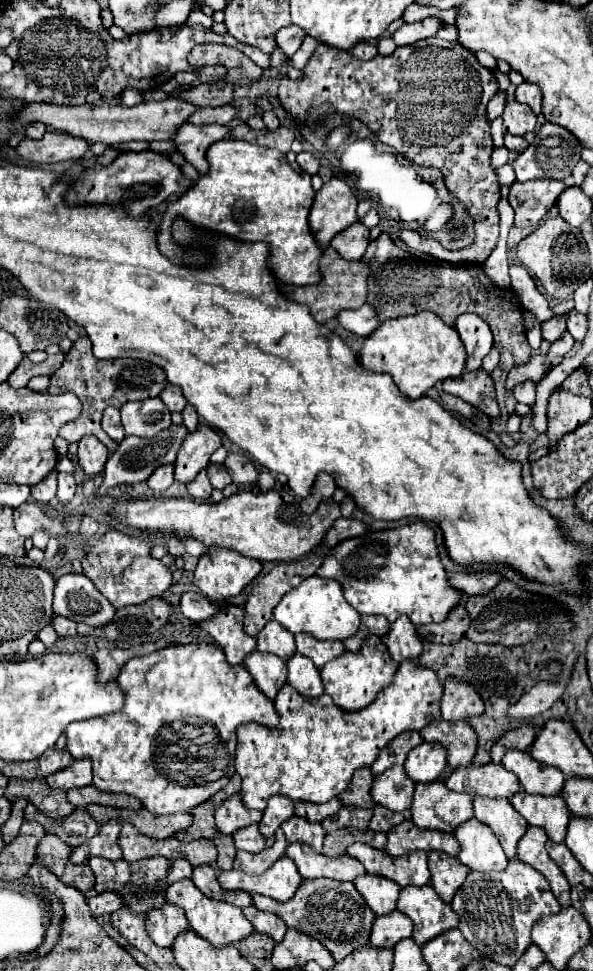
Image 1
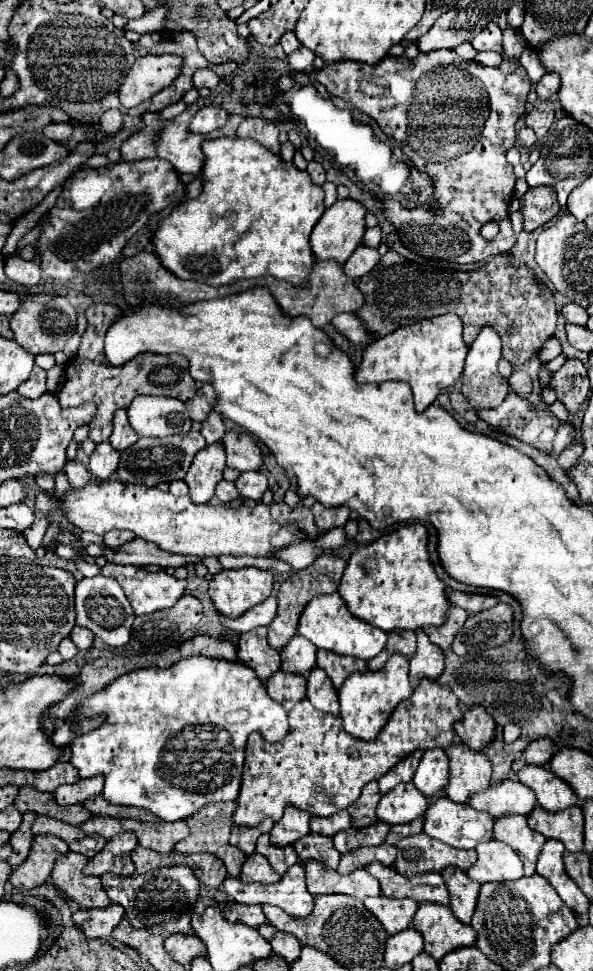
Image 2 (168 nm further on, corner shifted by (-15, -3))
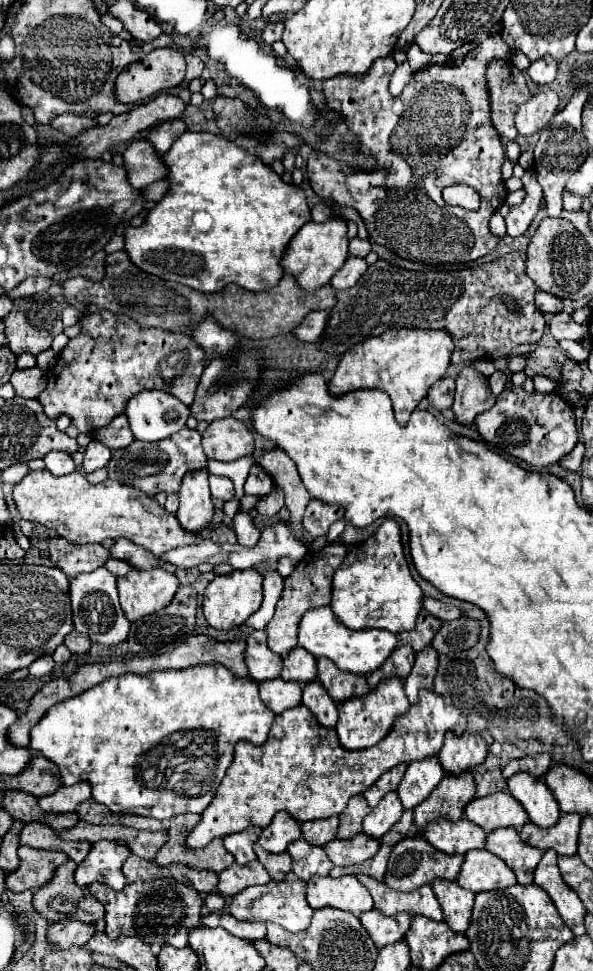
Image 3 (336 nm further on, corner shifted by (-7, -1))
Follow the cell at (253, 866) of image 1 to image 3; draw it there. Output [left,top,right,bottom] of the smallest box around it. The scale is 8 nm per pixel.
[217,861,271,897]

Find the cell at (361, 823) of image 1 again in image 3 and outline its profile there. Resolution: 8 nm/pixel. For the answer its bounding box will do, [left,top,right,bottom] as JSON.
[323,833,381,867]

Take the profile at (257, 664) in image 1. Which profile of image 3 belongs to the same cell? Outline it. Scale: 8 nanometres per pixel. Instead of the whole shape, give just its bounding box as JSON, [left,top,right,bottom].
[259,679,303,715]

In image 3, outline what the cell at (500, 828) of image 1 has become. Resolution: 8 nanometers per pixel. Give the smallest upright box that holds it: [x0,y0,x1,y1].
[487,829,541,885]

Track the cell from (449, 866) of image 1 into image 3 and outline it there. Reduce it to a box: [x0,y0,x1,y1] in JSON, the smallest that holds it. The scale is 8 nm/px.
[431,881,475,933]

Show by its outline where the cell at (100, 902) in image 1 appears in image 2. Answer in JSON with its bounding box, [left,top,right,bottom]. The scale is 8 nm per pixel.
[73,903,125,939]

